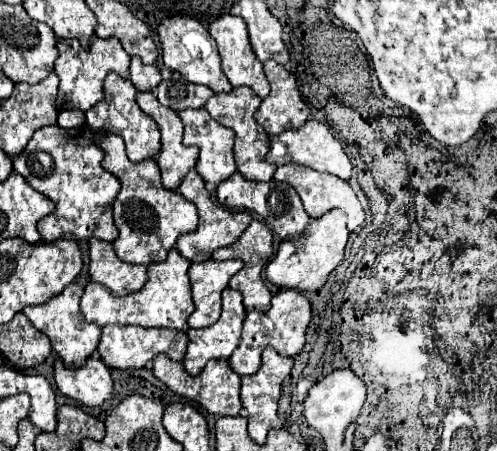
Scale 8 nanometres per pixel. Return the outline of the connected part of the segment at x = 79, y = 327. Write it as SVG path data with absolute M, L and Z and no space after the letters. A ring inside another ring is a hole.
M72 282L68 284L68 288L64 288L64 292L60 292L60 296L54 296L54 300L48 300L48 304L36 304L32 308L24 308L26 318L50 338L54 352L62 358L66 366L82 366L86 358L98 348L98 342L100 342L100 326L86 322L84 314L80 312L78 304L80 304L82 292L84 292L82 286Z

